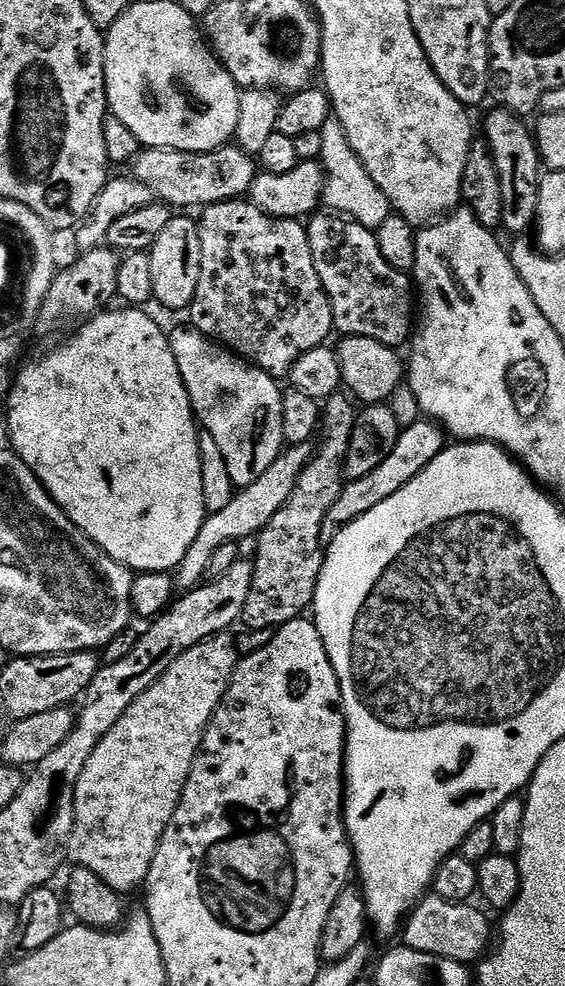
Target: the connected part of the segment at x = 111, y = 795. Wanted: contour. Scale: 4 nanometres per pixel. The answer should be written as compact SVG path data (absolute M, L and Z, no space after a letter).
M231 631L190 646L118 718L114 730L90 754L74 798L74 830L67 859L77 868L94 870L110 890L129 894L148 878L158 842L174 818L186 778L200 751L208 723L226 694L238 663Z

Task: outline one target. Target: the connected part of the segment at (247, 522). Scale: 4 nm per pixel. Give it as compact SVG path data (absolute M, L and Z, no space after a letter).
M311 443L293 444L285 447L274 462L270 462L270 470L258 478L249 488L241 488L236 497L217 512L205 515L202 530L198 530L198 538L194 538L190 550L186 550L186 558L182 558L178 571L174 576L174 584L177 589L191 590L201 583L206 577L206 566L210 566L210 558L214 558L214 550L223 544L235 544L244 542L244 539L255 537L286 506L286 498L294 494L294 486L298 486L298 478L302 470L312 461L314 448Z

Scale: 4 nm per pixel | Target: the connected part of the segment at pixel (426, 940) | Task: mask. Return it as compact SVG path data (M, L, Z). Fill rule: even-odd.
M435 894L424 899L408 913L402 925L403 947L413 948L426 954L438 954L454 962L472 966L484 959L489 951L488 939L493 939L494 924L484 912L475 908L475 903L455 904L438 898ZM488 948L488 949L487 949Z

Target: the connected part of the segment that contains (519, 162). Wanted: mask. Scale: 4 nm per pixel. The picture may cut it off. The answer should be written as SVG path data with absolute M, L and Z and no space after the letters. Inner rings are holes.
M503 106L493 107L493 112L484 120L483 139L487 140L490 150L494 154L494 166L498 166L498 178L502 178L502 228L503 231L524 234L536 223L538 210L538 194L540 193L540 177L542 165L540 152L536 148L536 137L533 129L523 124L521 117L515 112L509 112Z

